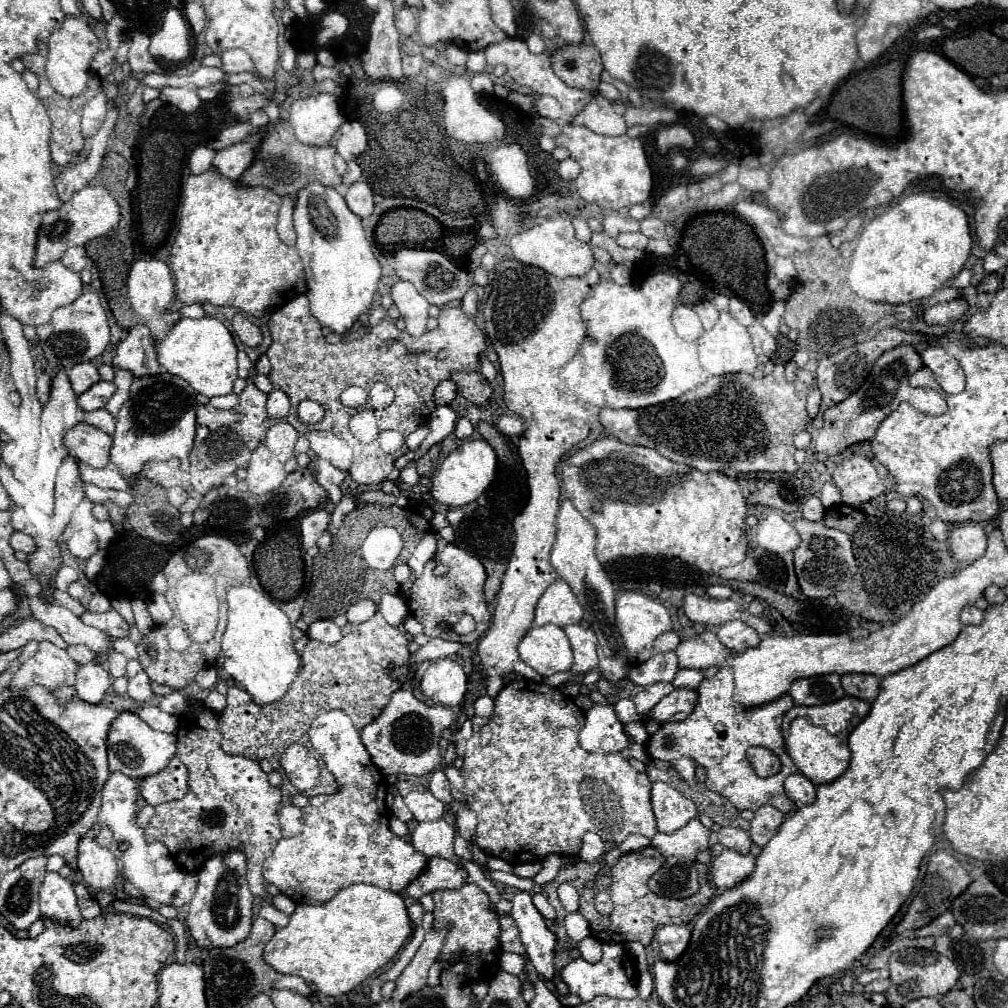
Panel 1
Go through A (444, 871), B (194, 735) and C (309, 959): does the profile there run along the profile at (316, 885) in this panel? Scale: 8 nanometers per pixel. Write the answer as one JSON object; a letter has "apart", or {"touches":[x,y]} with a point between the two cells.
{"A":{"touches":[415,876]},"B":{"touches":[265,860]},"C":{"touches":[347,886]}}

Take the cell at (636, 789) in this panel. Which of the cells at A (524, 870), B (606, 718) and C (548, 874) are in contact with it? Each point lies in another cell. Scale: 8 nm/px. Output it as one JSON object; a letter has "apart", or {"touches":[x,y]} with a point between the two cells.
{"A":{"touches":[528,862]},"B":{"touches":[586,750]},"C":{"touches":[555,854]}}

